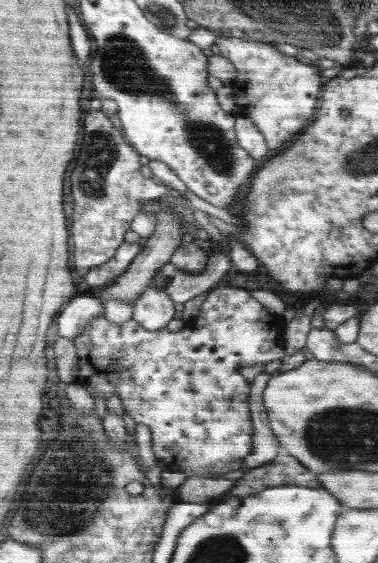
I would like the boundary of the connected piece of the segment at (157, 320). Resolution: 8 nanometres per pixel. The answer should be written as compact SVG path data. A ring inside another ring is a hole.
M147 288L134 302L132 318L147 330L165 328L177 316L174 302L161 288Z

